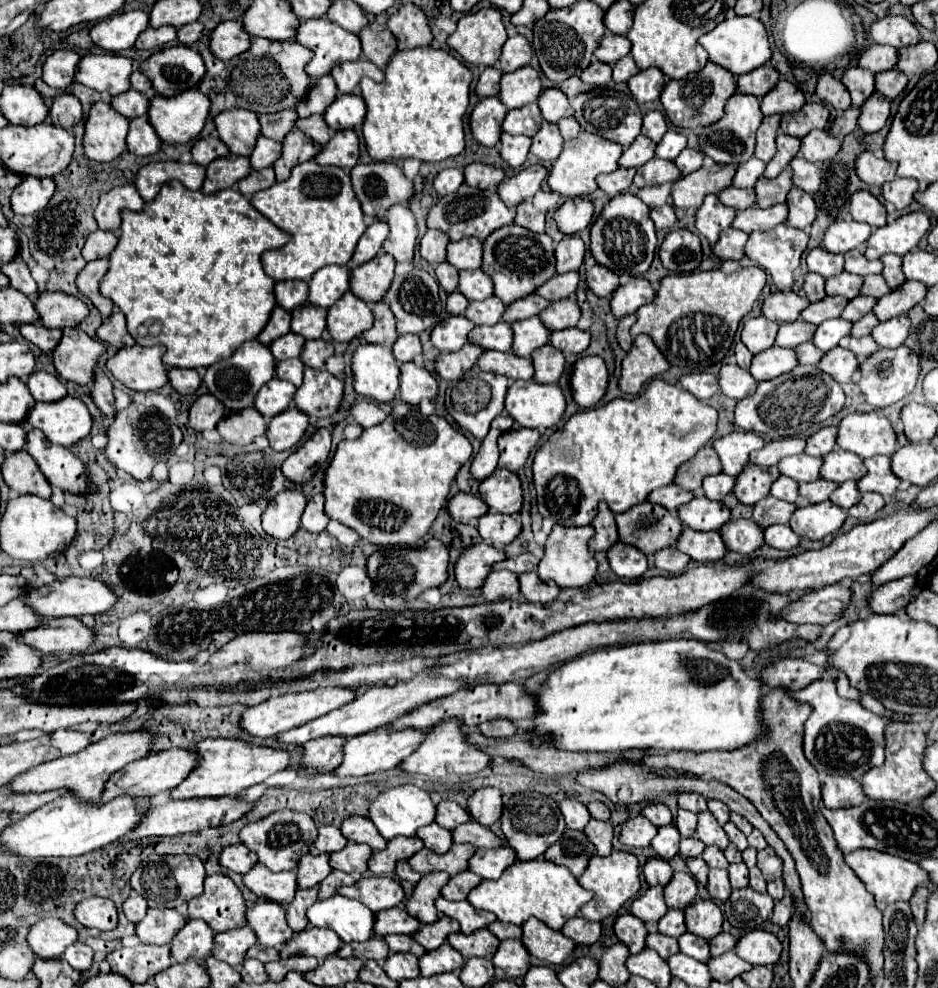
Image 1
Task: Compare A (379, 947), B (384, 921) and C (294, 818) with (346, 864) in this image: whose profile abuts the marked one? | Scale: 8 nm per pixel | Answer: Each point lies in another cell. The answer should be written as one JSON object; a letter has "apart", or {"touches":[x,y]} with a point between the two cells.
{"A":"apart","B":"apart","C":"apart"}

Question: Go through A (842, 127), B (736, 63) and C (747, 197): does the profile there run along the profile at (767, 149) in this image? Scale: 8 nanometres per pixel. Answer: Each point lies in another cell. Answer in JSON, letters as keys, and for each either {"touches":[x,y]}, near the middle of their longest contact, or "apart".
{"A":"apart","B":"apart","C":"apart"}

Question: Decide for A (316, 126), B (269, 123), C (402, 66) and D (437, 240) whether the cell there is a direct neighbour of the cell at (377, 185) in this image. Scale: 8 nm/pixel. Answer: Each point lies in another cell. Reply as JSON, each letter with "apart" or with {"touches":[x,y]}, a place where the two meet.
{"A":"apart","B":"apart","C":{"touches":[385,161]},"D":"apart"}

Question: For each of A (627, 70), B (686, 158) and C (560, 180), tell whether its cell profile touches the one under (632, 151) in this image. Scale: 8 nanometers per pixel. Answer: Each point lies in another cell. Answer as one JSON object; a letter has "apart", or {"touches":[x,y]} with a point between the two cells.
{"A":"apart","B":"apart","C":{"touches":[619,158]}}

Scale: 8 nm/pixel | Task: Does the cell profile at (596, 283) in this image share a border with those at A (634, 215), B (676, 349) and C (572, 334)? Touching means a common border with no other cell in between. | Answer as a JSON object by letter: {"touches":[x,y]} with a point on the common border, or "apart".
{"A":{"touches":[607,268]},"B":"apart","C":"apart"}

